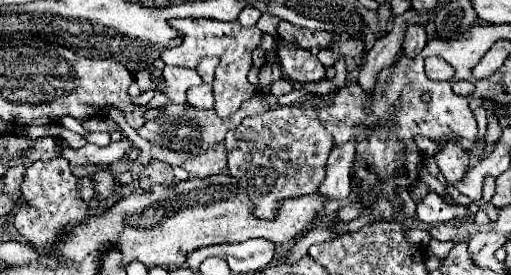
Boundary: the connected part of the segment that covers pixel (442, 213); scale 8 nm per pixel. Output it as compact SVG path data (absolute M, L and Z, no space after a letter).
M436 192L428 194L416 208L418 220L426 224L436 224L436 222L446 222L446 220L462 220L462 222L472 222L474 214L466 206L460 204L448 204L444 202Z

